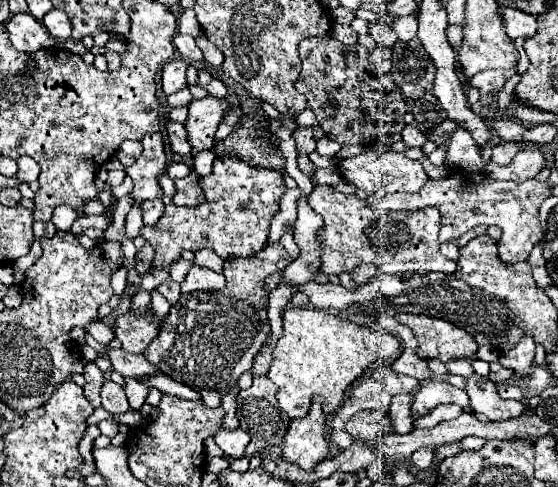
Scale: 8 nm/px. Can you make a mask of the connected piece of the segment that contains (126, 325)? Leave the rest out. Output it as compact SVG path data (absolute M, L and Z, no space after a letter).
M130 311L116 319L115 336L128 353L144 353L148 343L158 335L160 325L154 323L146 311L142 317L134 317Z

